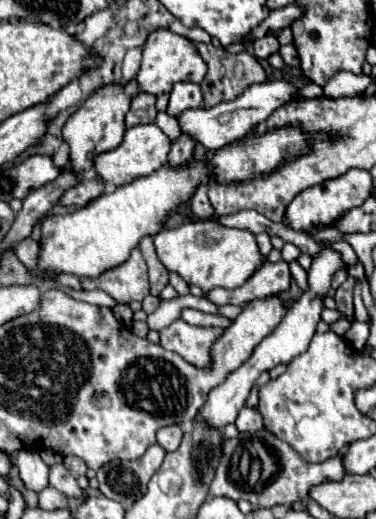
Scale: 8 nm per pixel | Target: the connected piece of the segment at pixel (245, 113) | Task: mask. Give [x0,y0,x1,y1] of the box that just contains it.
[178,80,298,150]

